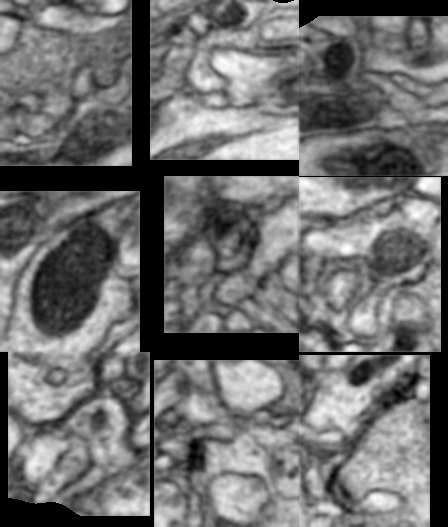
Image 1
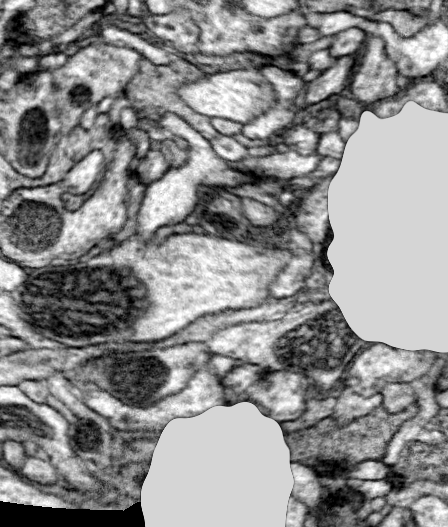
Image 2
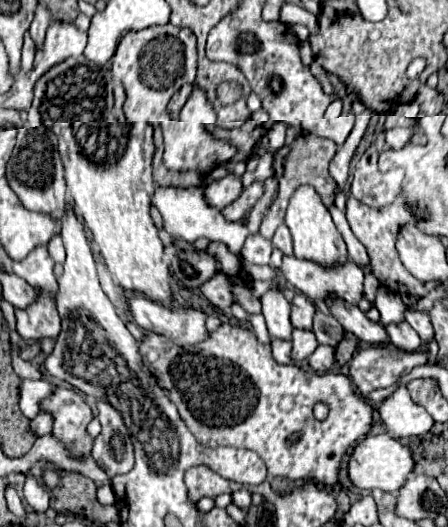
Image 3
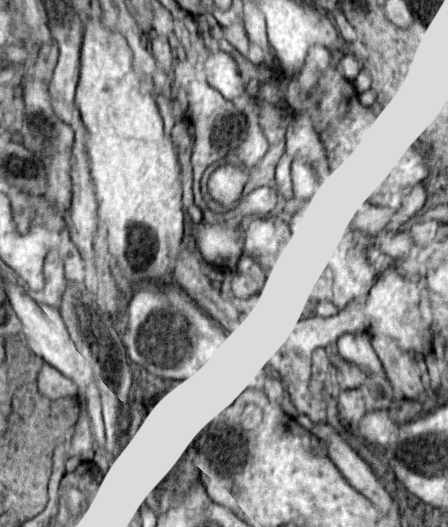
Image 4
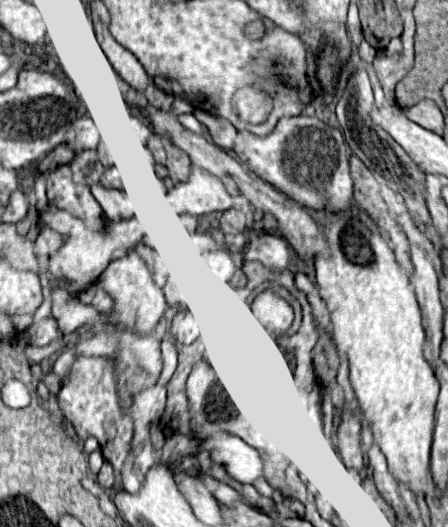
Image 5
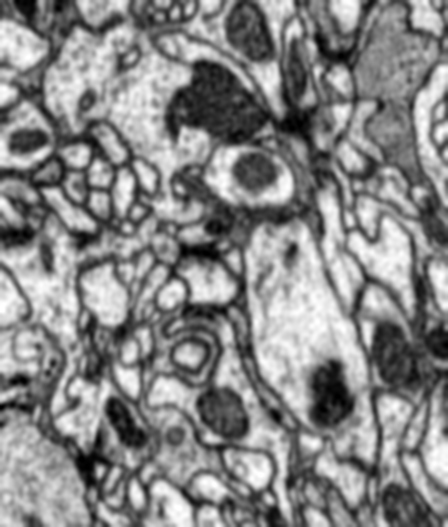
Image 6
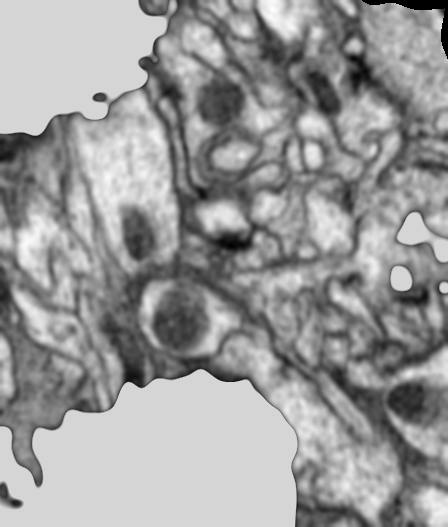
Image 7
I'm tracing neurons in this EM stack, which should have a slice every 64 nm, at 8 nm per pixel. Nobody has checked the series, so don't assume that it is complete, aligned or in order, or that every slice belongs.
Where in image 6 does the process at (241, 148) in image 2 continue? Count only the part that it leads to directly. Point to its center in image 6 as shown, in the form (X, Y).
(166, 249)

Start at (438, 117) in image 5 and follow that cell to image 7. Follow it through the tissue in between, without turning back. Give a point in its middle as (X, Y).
(74, 375)

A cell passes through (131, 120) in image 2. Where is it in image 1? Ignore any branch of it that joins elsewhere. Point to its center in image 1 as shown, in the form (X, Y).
(312, 359)

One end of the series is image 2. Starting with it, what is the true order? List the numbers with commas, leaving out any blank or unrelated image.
2, 3, 1, 6, 7, 4, 5

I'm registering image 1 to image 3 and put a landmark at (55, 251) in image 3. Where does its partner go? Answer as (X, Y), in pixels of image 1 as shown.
(217, 96)

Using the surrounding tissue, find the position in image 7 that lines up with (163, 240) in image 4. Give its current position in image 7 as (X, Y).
(161, 223)

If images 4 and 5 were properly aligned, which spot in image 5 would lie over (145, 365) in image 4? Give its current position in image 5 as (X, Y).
(325, 127)

